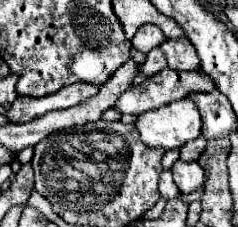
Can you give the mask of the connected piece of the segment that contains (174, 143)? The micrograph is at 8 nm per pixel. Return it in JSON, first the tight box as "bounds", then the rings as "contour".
{"bounds":[137,98,201,148],"contour":[[[189,98],[165,104],[159,110],[143,112],[137,118],[137,130],[143,144],[179,148],[201,134],[201,116],[195,102]]]}

